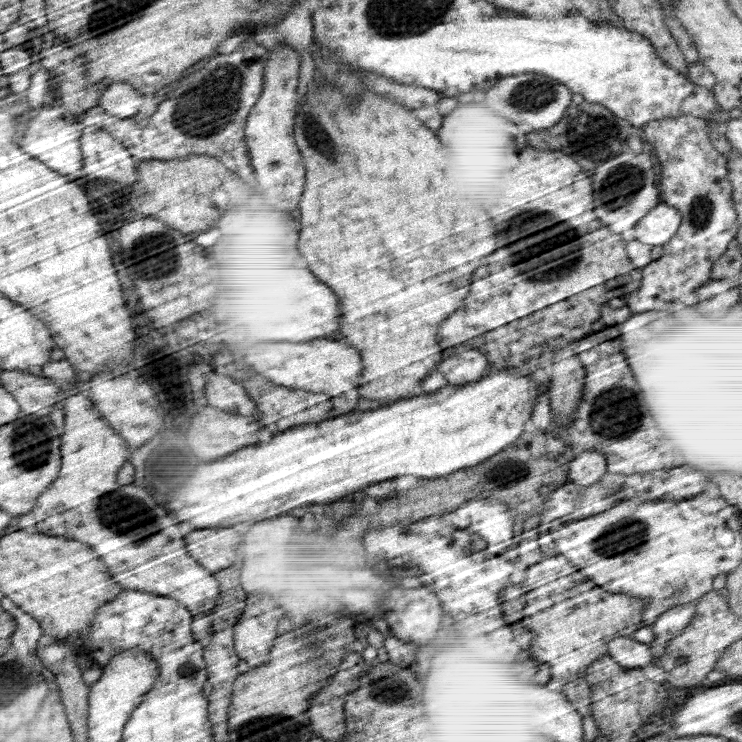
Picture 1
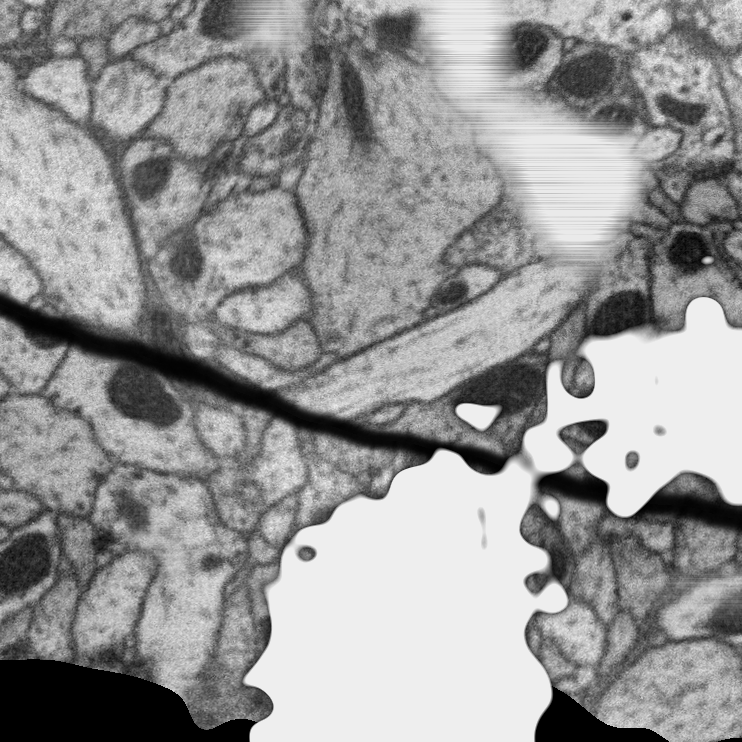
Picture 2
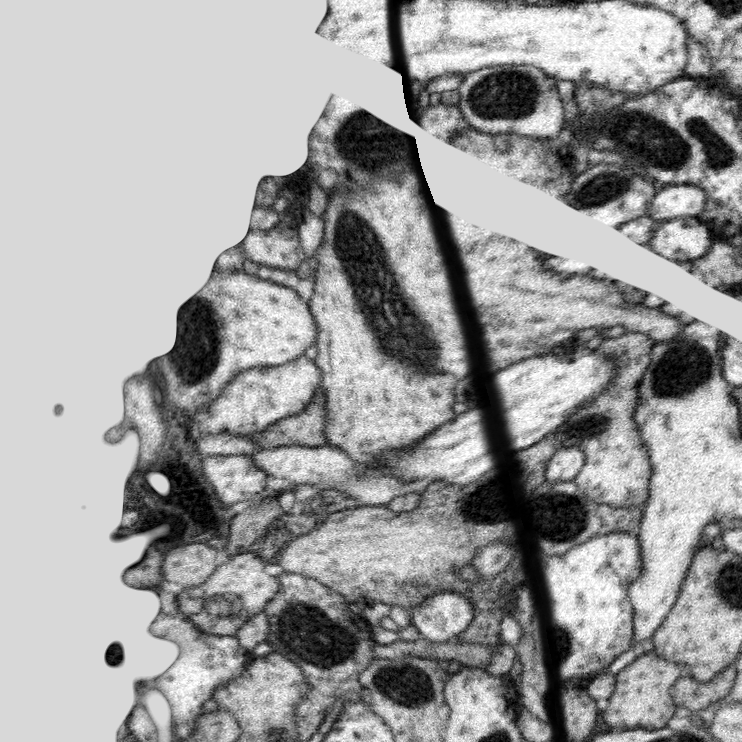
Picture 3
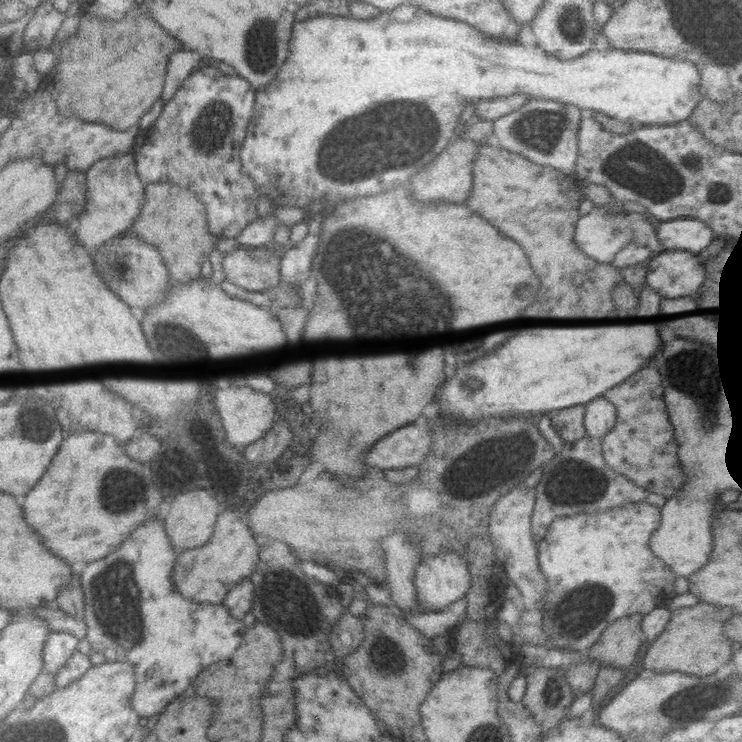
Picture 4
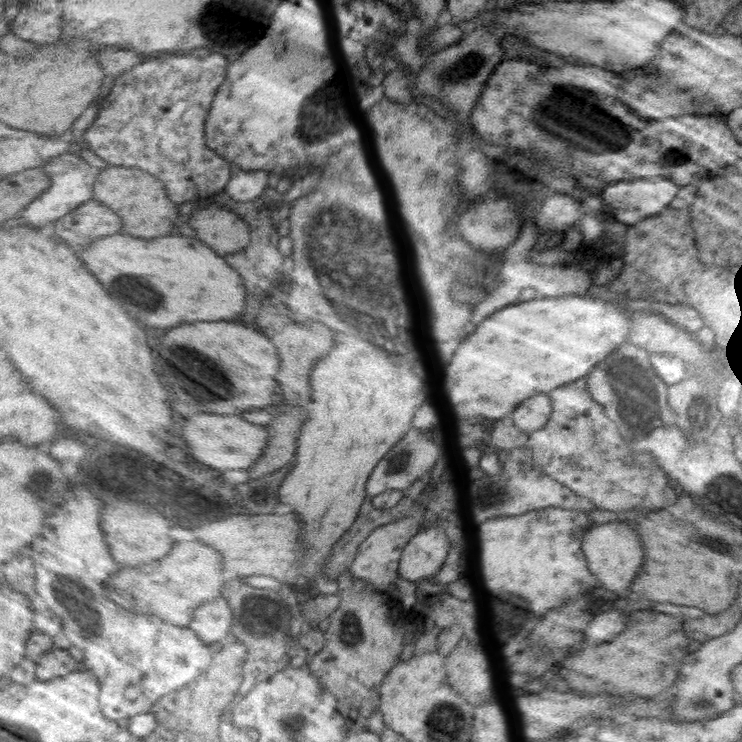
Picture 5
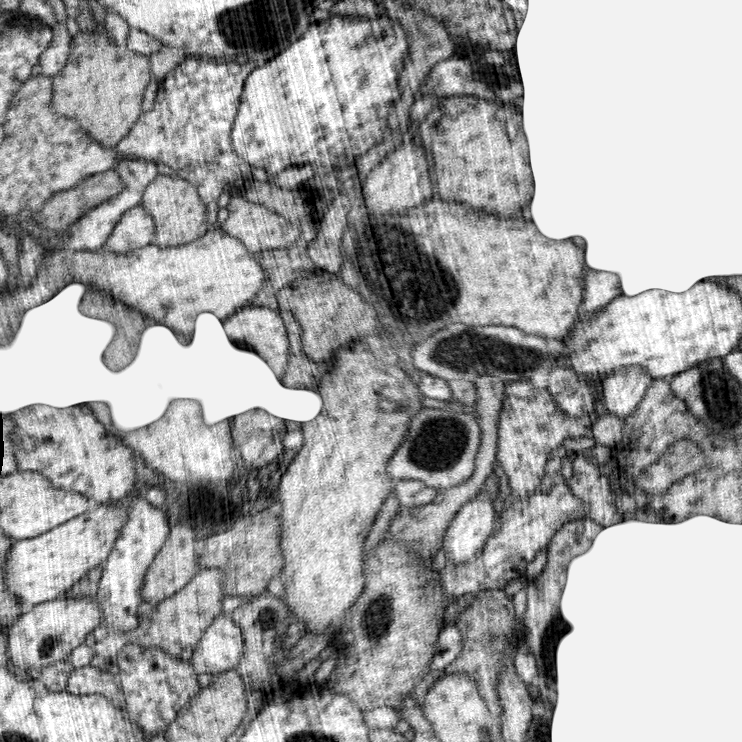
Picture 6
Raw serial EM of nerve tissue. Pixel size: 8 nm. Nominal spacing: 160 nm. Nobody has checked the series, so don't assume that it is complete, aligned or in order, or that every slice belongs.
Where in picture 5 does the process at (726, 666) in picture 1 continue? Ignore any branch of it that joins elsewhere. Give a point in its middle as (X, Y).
(709, 626)

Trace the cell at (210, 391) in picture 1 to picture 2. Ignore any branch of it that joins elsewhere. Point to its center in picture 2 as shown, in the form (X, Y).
(262, 372)

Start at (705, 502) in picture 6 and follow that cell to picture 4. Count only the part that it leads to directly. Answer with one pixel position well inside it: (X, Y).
(642, 447)

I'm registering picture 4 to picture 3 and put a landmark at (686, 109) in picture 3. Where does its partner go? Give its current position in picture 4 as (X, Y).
(684, 152)

